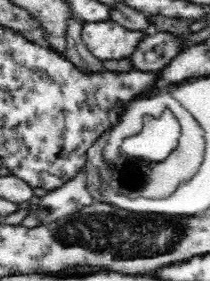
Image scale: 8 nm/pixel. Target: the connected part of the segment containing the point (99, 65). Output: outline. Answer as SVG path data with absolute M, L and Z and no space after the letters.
M78 17L69 20L66 31L65 56L86 76L108 72L107 68L104 68L103 61L96 58L83 44L81 36L85 23Z

